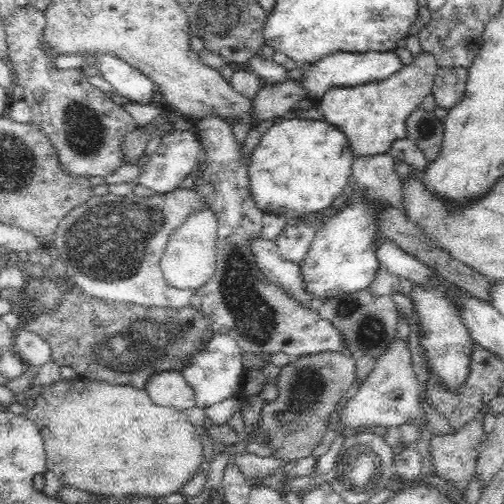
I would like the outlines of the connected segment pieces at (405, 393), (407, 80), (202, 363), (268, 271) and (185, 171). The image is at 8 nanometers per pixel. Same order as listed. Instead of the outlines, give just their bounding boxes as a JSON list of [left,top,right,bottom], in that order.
[[339,334,434,481],[314,51,440,158],[181,333,245,409],[250,234,317,309],[136,130,203,194]]

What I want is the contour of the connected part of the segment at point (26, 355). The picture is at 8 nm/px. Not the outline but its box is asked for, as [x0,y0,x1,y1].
[14,327,51,368]

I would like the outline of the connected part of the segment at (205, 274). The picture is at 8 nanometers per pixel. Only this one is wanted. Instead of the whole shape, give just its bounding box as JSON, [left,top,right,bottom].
[161,207,217,290]

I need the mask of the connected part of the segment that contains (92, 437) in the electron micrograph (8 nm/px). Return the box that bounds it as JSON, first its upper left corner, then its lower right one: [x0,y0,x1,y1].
[24,377,205,498]

